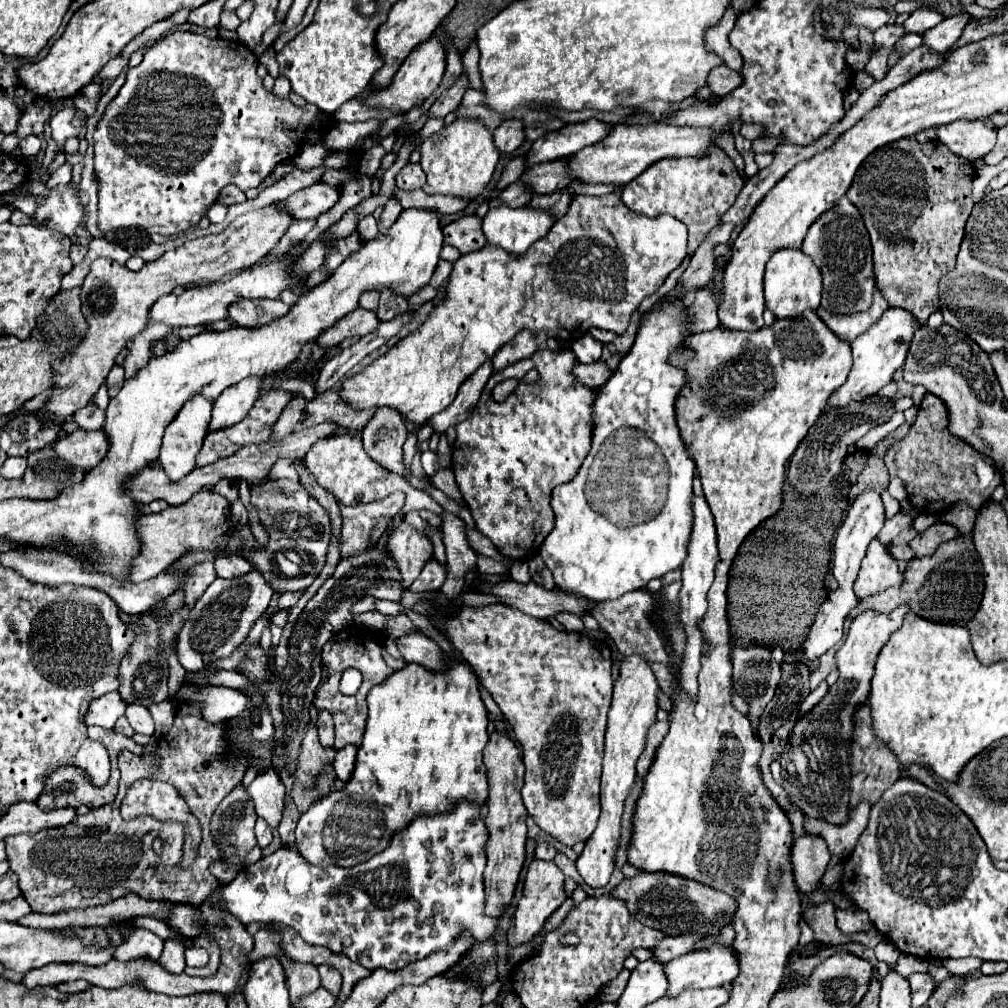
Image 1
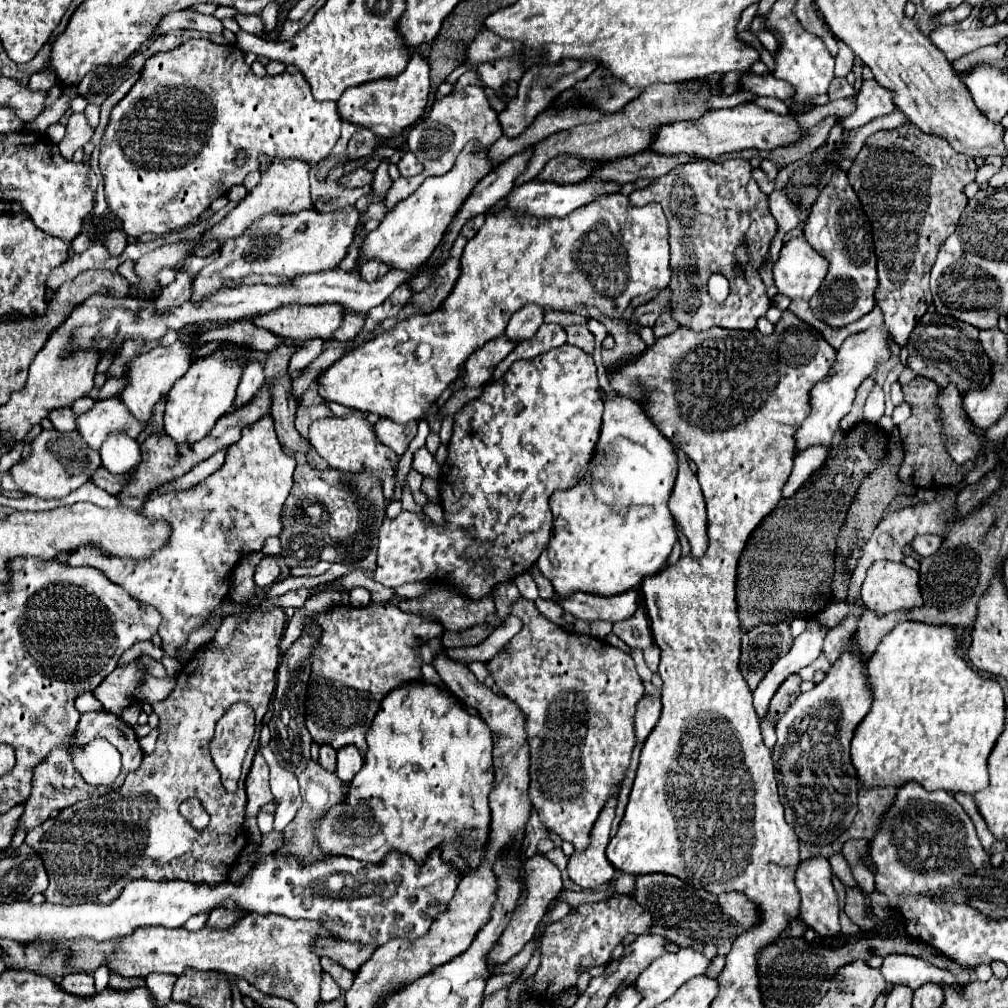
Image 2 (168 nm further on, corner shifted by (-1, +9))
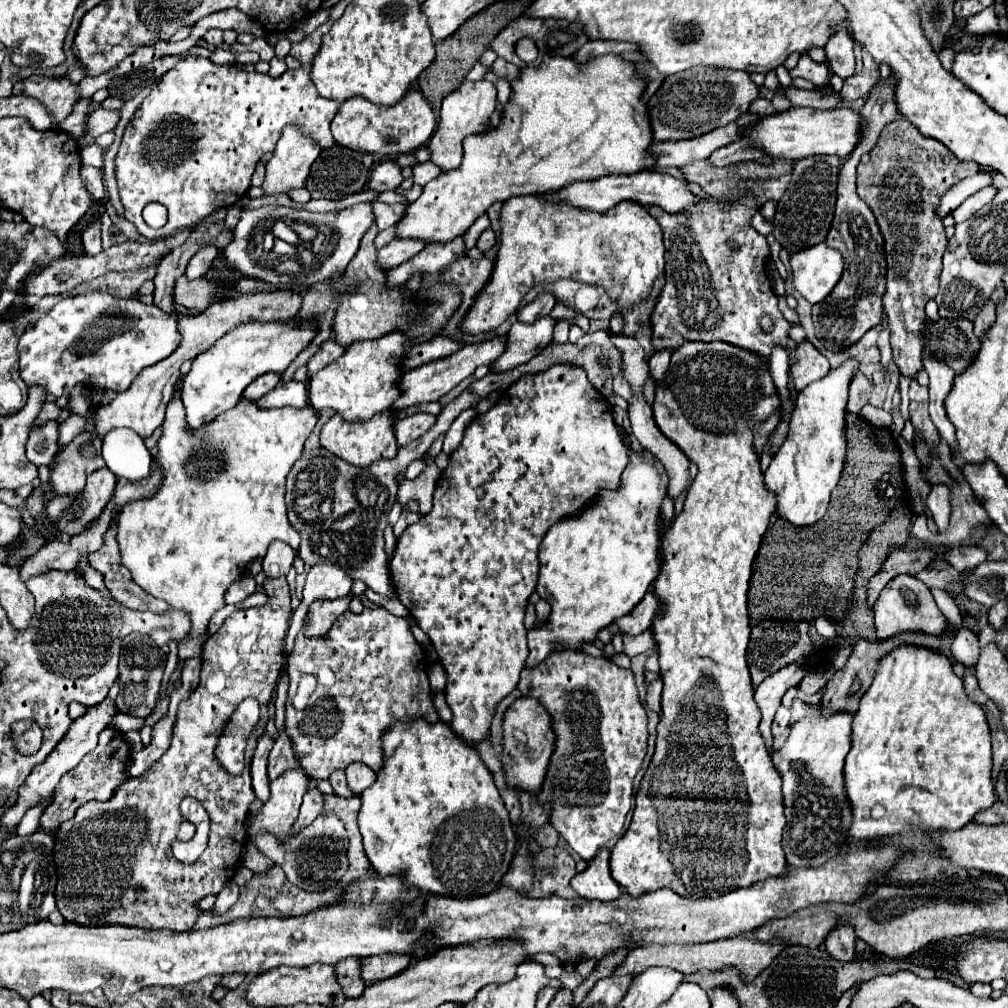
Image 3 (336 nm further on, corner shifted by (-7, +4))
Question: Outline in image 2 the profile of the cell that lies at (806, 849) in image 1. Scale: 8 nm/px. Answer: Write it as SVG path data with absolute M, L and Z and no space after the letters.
M815 857L809 861L803 861L797 869L795 883L801 895L801 907L799 907L799 919L807 927L811 927L819 937L833 937L841 931L839 927L839 905L837 905L837 893L831 885L831 867L825 857Z

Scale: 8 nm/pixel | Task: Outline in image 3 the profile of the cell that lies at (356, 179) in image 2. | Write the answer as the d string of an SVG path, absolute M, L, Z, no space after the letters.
M387 160L387 162L375 164L371 172L371 180L367 182L367 188L375 192L385 192L385 190L395 190L401 182L403 182L403 176L399 172L399 166Z

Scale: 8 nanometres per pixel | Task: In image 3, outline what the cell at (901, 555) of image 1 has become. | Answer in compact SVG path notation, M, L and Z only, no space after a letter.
M965 546L965 548L949 548L945 552L945 562L951 564L955 570L965 570L965 568L975 568L985 560L985 552L979 546Z

